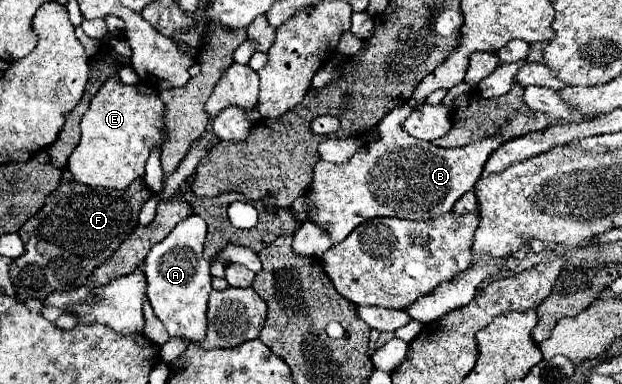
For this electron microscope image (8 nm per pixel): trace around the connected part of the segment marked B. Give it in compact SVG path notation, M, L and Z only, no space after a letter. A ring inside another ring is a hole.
M407 104L391 110L381 120L381 136L363 144L345 164L333 164L327 160L315 164L313 180L307 190L307 196L311 198L309 220L315 226L325 228L329 238L333 238L333 246L345 240L355 226L375 216L425 220L449 212L465 192L475 188L485 160L497 150L497 146L511 138L553 126L553 118L545 118L545 114L537 114L537 110L529 116L513 114L509 126L501 126L493 138L445 150L403 132L403 120L399 119L404 119L404 115L412 111L413 108Z

